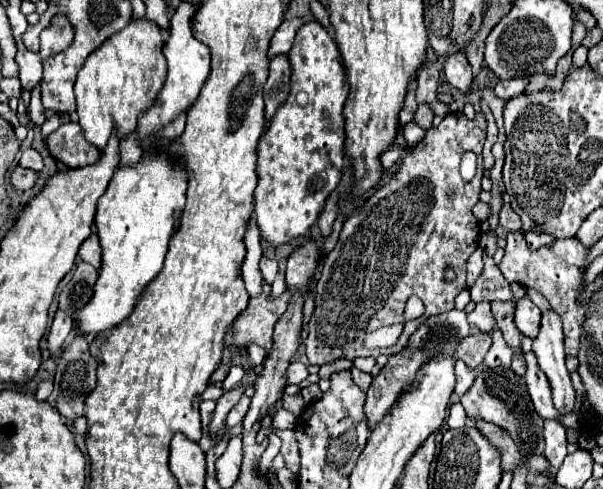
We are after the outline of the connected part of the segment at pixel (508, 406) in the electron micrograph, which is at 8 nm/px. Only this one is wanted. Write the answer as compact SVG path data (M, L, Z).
M480 369L476 375L474 385L462 395L460 403L466 409L466 415L470 419L482 417L484 421L490 421L498 427L502 427L518 445L522 455L542 455L544 451L544 437L542 437L542 423L540 417L536 417L536 411L532 409L532 401L526 393L526 381L524 377L518 377L512 369Z

